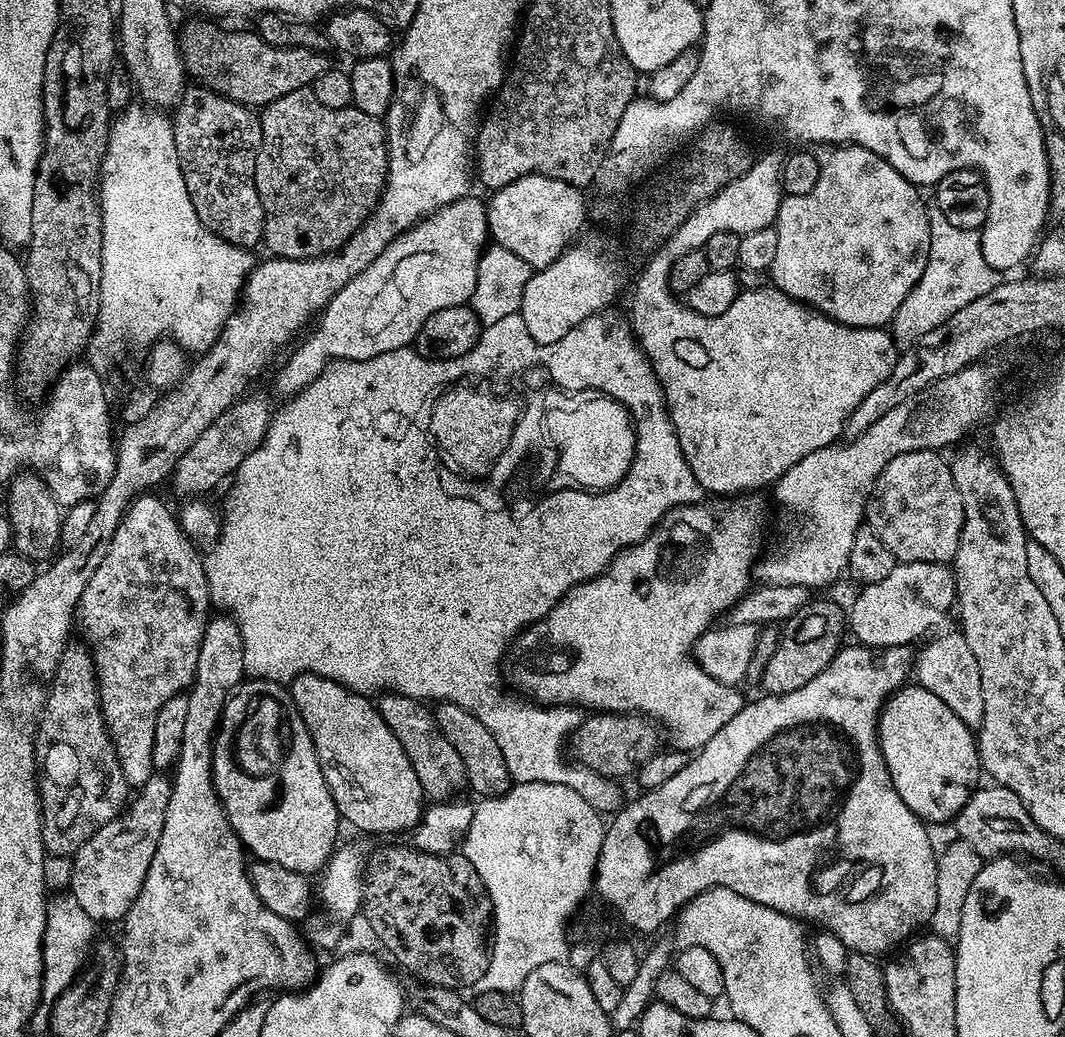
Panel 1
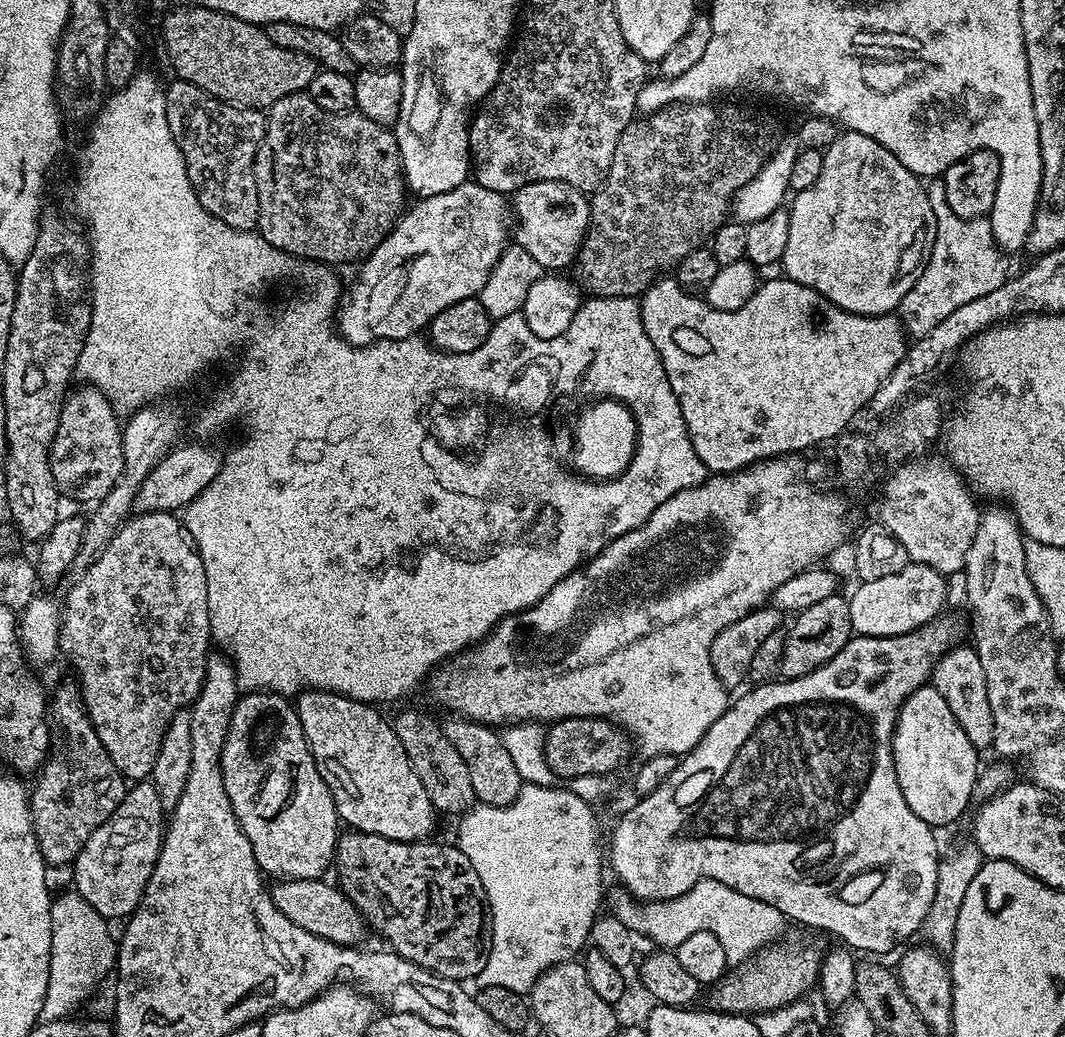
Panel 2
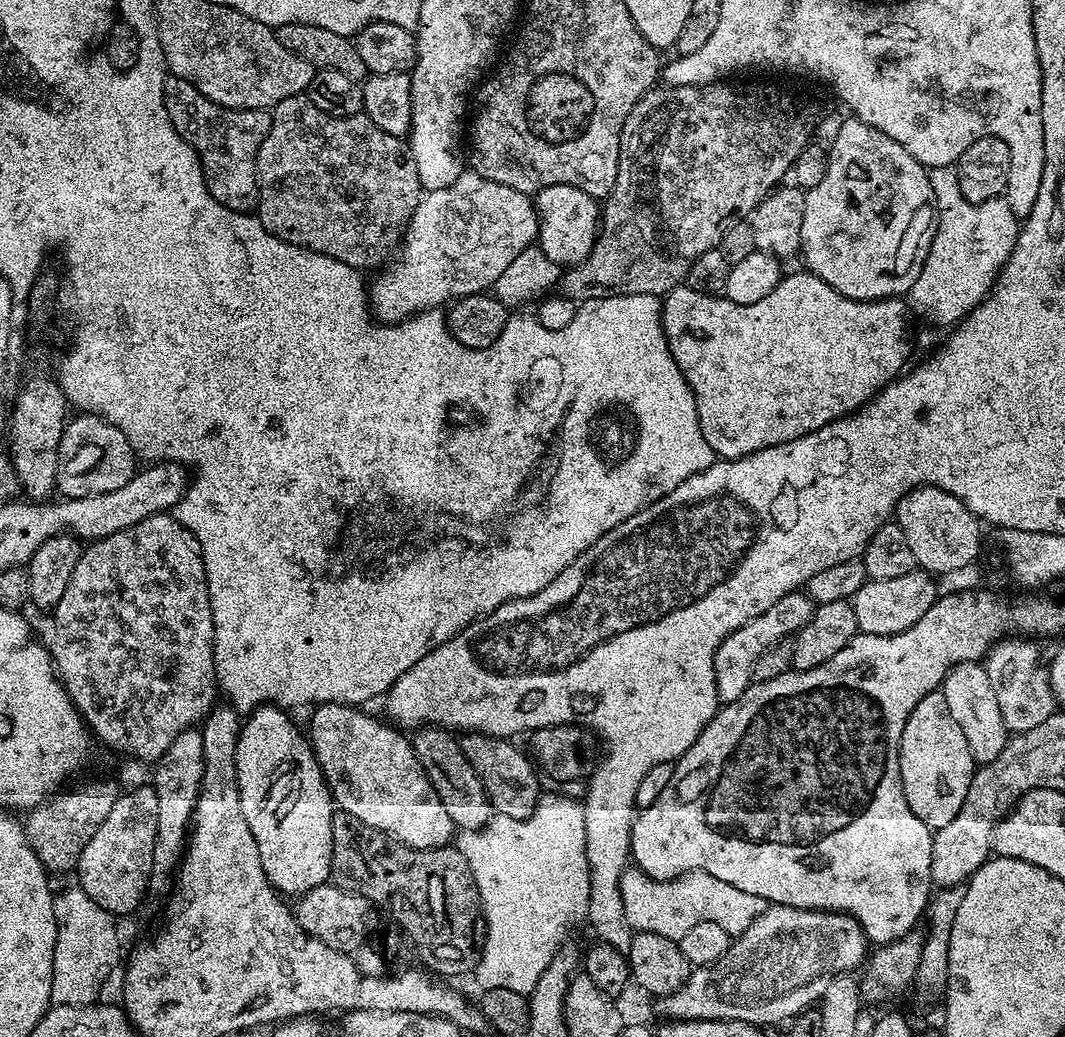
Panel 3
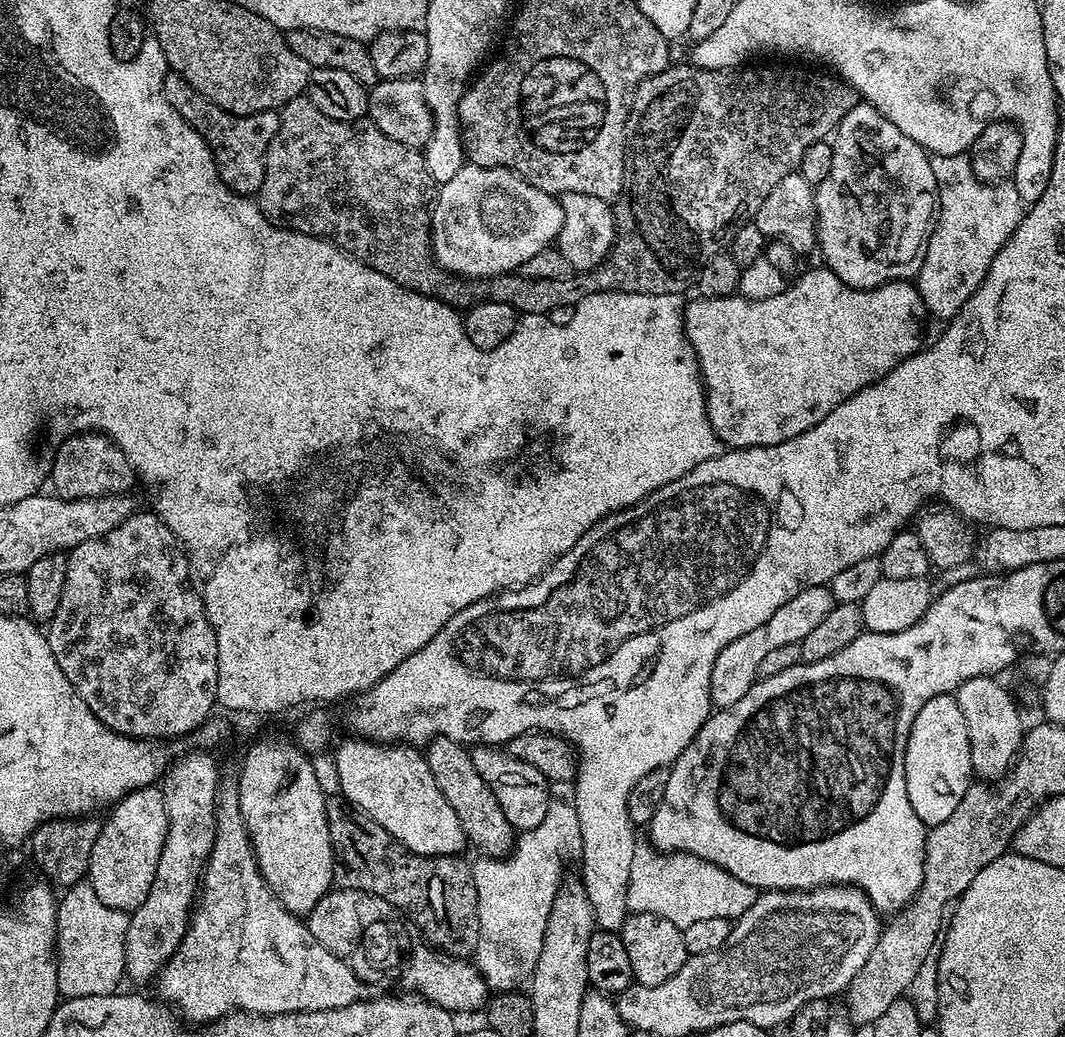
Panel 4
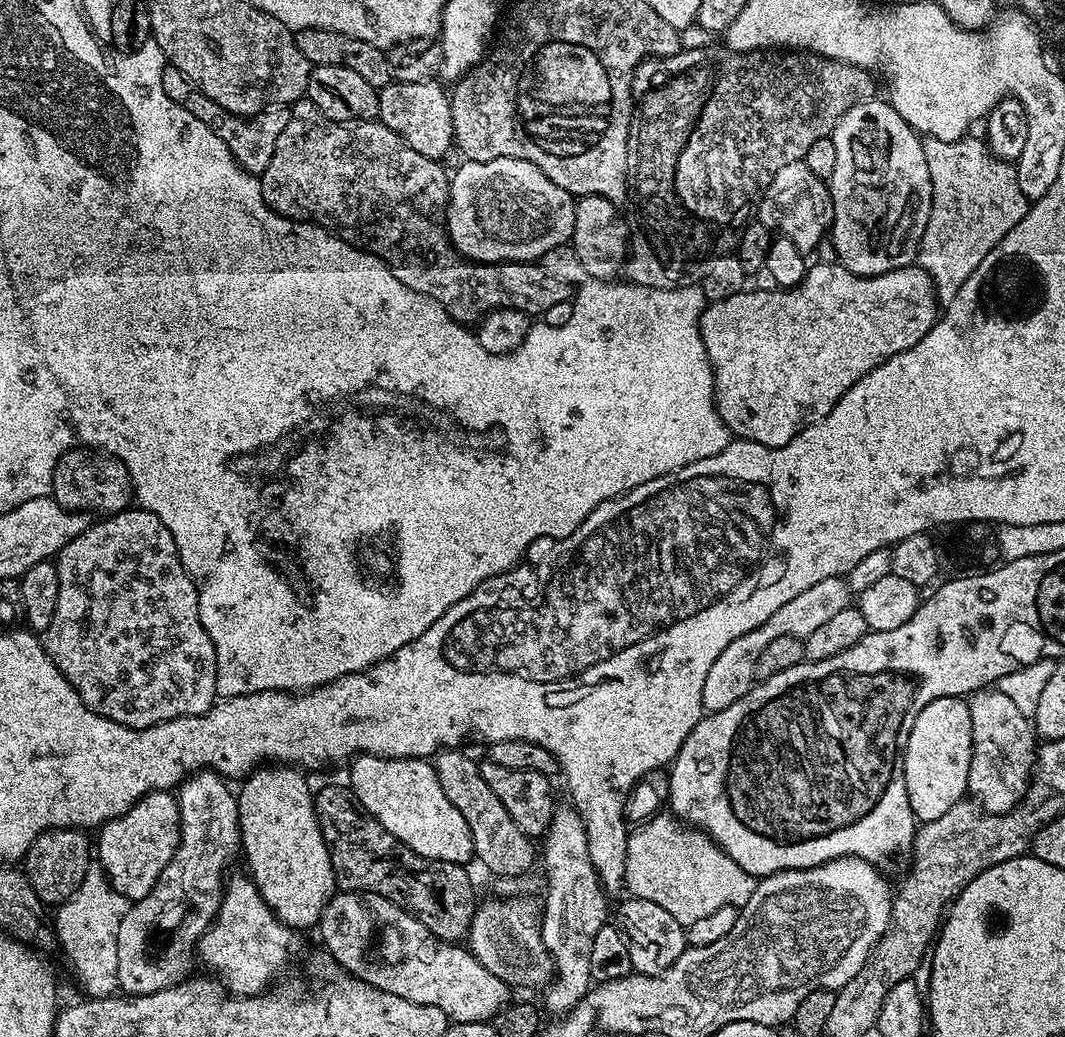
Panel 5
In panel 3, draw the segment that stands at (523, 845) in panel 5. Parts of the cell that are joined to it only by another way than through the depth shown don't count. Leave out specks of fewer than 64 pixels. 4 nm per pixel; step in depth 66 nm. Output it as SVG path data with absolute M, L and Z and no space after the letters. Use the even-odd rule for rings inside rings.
M421 726L411 733L410 739L418 762L422 762L422 770L426 770L426 778L430 778L430 786L434 786L438 798L442 798L442 806L446 806L446 814L450 814L457 829L474 831L492 819L492 803L486 790L478 774L474 774L474 766L466 762L459 739L449 729Z

